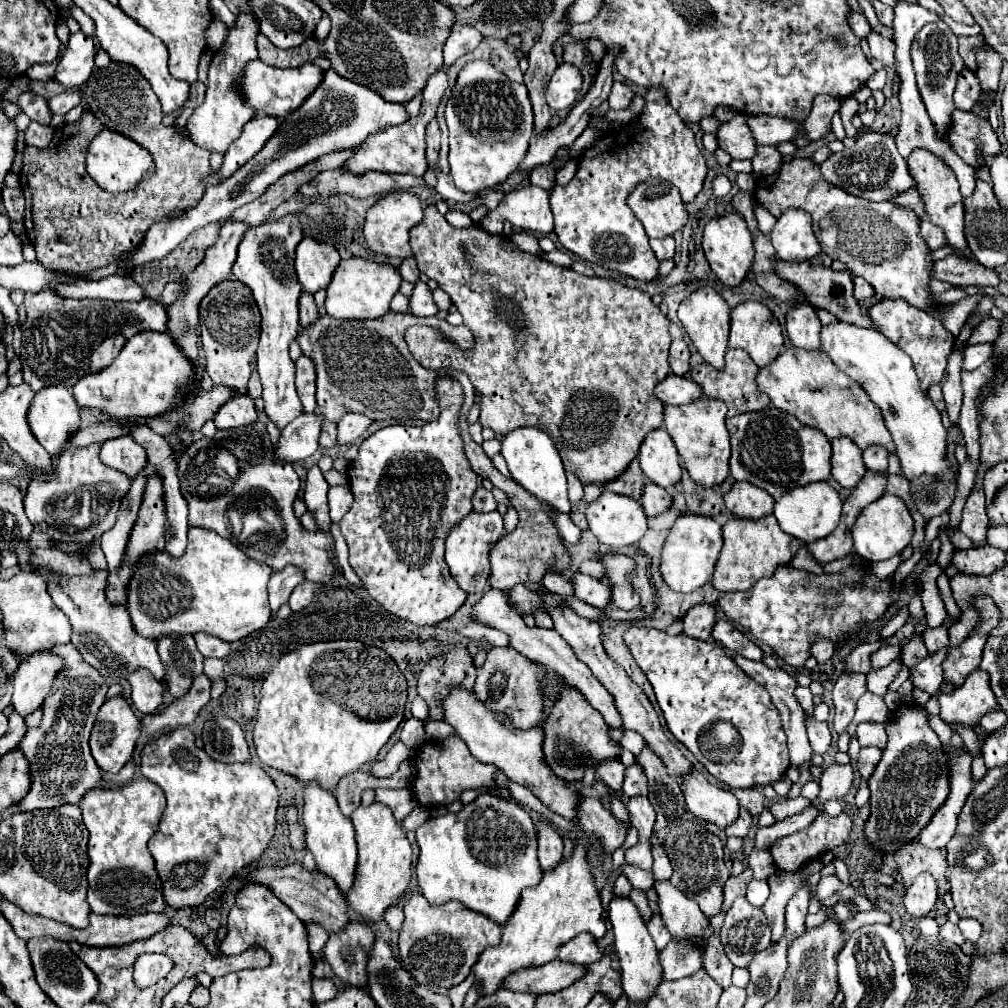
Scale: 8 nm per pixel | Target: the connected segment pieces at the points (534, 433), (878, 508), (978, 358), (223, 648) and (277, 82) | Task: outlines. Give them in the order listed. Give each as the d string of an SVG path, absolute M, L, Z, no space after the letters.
M538 428L512 430L502 440L502 456L508 464L510 476L520 486L524 486L536 498L550 502L560 512L564 512L564 514L570 512L570 502L568 502L568 494L566 494L566 472L564 472L564 466L562 466L562 460L560 460L560 454L558 454L554 442L550 440L550 436L546 436L546 432L542 432Z
M884 494L862 510L862 514L858 516L858 520L852 528L852 536L854 536L854 552L858 556L862 556L868 562L882 562L882 560L888 560L888 558L900 554L912 542L914 520L902 498Z
M974 344L974 346L968 346L964 350L962 370L976 370L990 356L992 356L992 344Z
M204 632L194 634L194 640L196 640L196 646L204 658L208 658L208 656L226 658L230 654L230 644L220 638L214 638L210 634L204 634Z
M254 60L246 66L244 76L240 78L240 86L244 90L246 104L250 104L258 114L264 112L264 114L284 118L286 114L298 110L304 104L304 100L316 92L322 78L324 78L324 70L320 70L312 62L302 64L298 68L284 68L282 70L282 68L266 66L262 60Z

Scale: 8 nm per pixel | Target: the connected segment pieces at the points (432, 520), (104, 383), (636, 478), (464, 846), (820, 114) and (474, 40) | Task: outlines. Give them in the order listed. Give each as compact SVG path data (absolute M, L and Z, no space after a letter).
M450 374L446 376L438 376L436 378L436 400L440 404L440 416L428 424L424 424L422 428L412 428L412 426L388 426L388 428L382 428L378 432L374 432L370 438L366 438L362 444L360 444L360 450L358 450L358 456L356 460L352 460L348 464L348 486L350 486L350 492L354 496L354 502L350 506L350 510L344 514L342 522L340 522L340 532L342 536L346 538L346 544L348 544L348 550L350 550L350 566L354 568L354 572L358 574L358 578L364 582L368 594L378 602L382 604L390 614L394 614L396 618L402 618L402 620L408 620L412 624L418 624L418 626L436 626L440 624L442 620L448 620L468 598L468 594L456 584L456 580L450 576L448 572L448 566L444 562L444 542L450 534L450 530L454 528L454 524L460 524L470 512L472 512L472 494L478 486L476 482L476 474L464 454L464 440L460 436L460 430L458 430L458 418L460 418L460 410L462 410L462 404L464 404L464 390L462 390L462 384L452 378Z
M138 332L124 344L122 352L108 368L82 376L74 384L72 394L80 406L96 412L116 418L152 418L172 408L178 396L186 396L190 380L194 380L194 370L186 356L174 348L166 332Z
M634 458L632 464L628 466L628 470L618 480L604 484L604 488L612 490L616 494L626 494L626 496L630 496L634 500L640 500L642 498L644 484L646 484L646 476L644 476L644 472L640 468L638 458Z
M490 794L478 796L458 814L448 812L430 818L416 830L416 842L420 846L416 876L422 896L432 906L458 900L466 908L504 926L514 914L522 890L542 880L536 840L534 822L520 804Z
M816 96L814 98L812 112L804 124L810 140L818 140L820 136L830 132L830 120L832 120L834 112L838 112L838 108L840 108L840 102L836 98L830 98L830 96Z
M454 24L443 48L444 67L448 68L460 58L472 52L482 42L482 34L472 26Z

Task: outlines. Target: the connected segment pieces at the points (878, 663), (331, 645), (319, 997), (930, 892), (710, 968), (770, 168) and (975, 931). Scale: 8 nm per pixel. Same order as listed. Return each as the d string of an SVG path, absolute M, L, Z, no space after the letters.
M892 644L882 646L880 650L876 650L876 652L870 656L872 668L884 668L884 666L888 666L894 658L898 658L898 654L900 654L900 646L892 646Z
M358 640L302 644L284 654L280 662L262 676L254 724L254 750L262 764L294 776L300 782L318 782L320 788L334 792L346 774L376 760L380 748L390 740L404 718L404 704L406 678L384 650Z
M312 976L312 996L314 996L314 1004L326 1002L328 998L332 998L336 994L336 986L330 978L316 978Z
M922 872L914 878L912 886L908 886L904 896L904 906L908 914L922 918L928 916L938 900L938 882L930 872Z
M712 942L712 944L708 946L704 970L706 970L722 988L728 988L728 986L732 984L732 970L734 970L734 966L732 966L730 960L726 958L724 948L722 948L720 942Z
M758 146L752 158L752 172L756 178L762 178L768 176L770 172L776 172L780 164L782 164L782 156L776 152L774 146Z
M962 918L958 922L958 926L960 926L960 930L962 930L962 934L964 934L964 938L968 942L976 942L978 936L980 936L980 932L982 932L982 926L976 920L972 920L972 918L970 920L968 918Z

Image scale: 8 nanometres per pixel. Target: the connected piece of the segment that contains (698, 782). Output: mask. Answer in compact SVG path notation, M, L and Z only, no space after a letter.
M696 770L684 776L682 786L684 786L684 796L686 796L686 808L698 820L714 824L720 830L726 830L726 826L736 822L740 814L740 802L732 792L722 790L720 786L712 786Z

